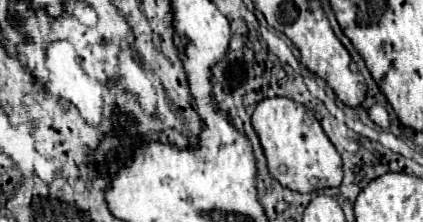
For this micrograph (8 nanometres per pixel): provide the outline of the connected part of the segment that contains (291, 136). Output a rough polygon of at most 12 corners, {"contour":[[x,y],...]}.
{"contour":[[286,97],[262,99],[252,125],[270,175],[310,193],[342,183],[318,119]]}

